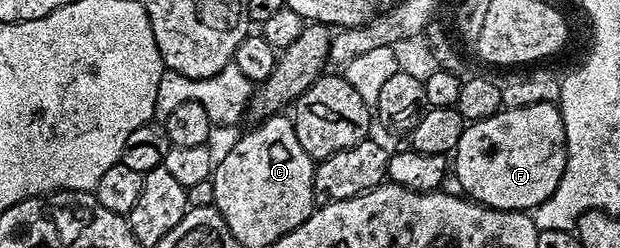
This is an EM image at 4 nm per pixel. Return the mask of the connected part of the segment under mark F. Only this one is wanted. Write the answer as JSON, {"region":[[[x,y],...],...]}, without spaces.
{"region":[[[551,102],[531,104],[527,108],[503,108],[487,120],[468,123],[451,166],[455,174],[457,170],[457,182],[462,186],[460,189],[472,201],[489,206],[492,210],[536,210],[543,200],[553,195],[555,188],[559,188],[559,180],[565,171],[565,129],[560,109]]]}

